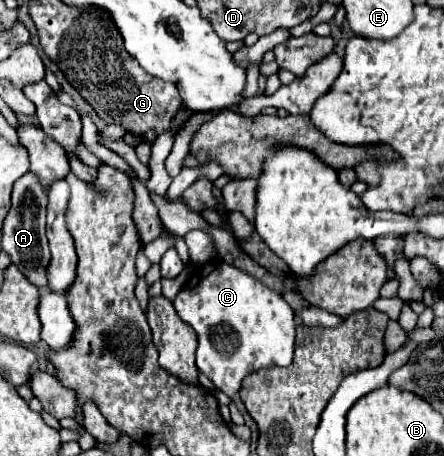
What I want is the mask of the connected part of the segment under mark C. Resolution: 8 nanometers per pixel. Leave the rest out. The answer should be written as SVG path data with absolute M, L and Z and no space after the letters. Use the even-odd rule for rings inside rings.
M219 260L219 264L209 264L205 270L207 272L199 272L197 286L185 286L183 292L177 294L173 304L181 320L187 322L197 334L199 348L196 350L195 362L199 372L203 372L223 394L233 398L247 374L261 368L291 364L295 346L295 312L279 292L271 290L247 272L225 264L223 260Z

